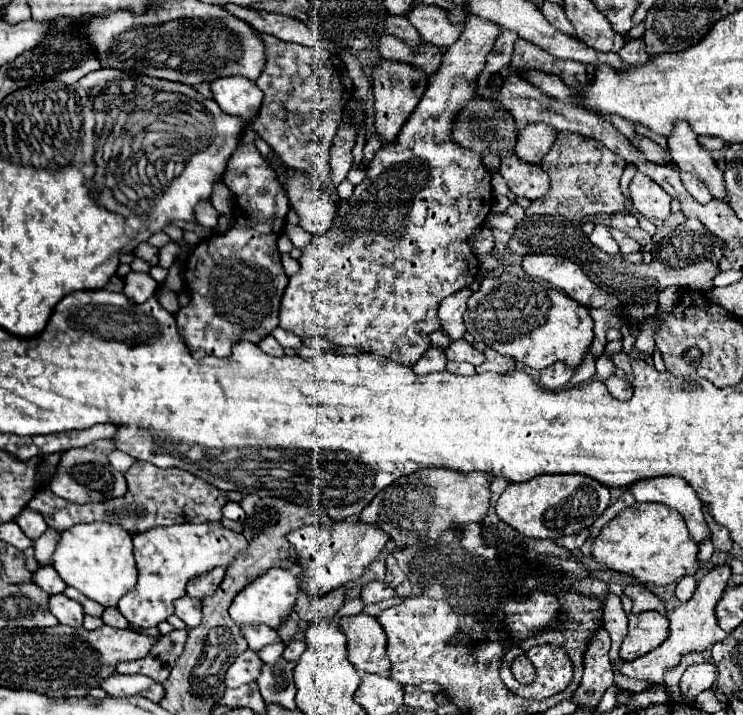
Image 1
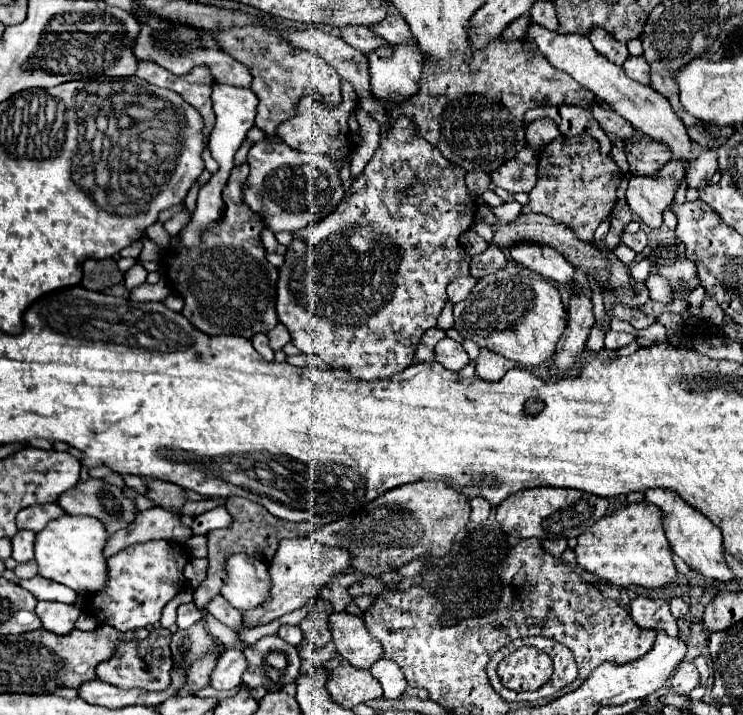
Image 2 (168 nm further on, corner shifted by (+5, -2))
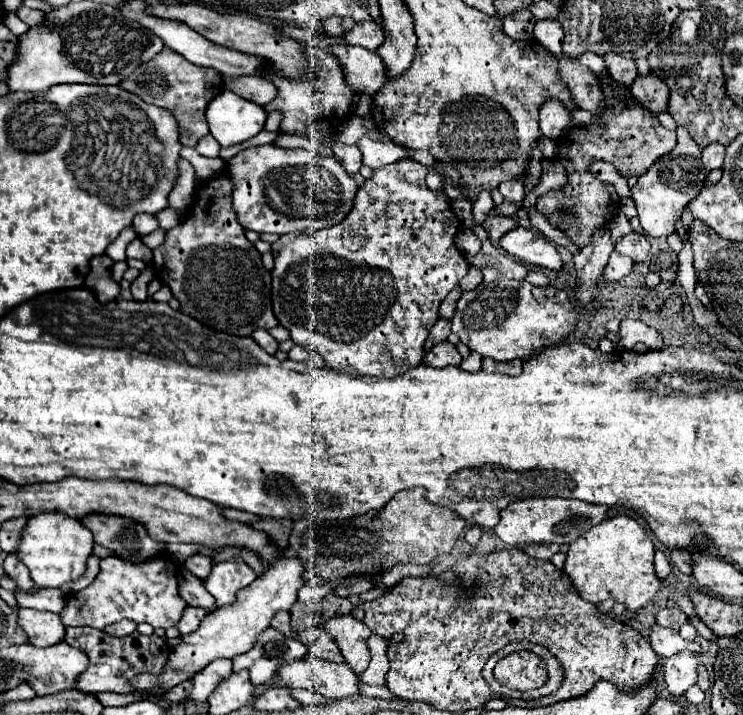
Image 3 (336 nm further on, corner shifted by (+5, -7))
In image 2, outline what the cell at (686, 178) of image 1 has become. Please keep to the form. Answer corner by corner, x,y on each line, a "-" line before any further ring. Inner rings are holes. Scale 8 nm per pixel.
715,149
701,151
699,157
693,159
693,161
687,165
685,183
687,183
689,189
701,191
703,187
709,185
709,179
713,177
715,171
717,171
717,151
715,151

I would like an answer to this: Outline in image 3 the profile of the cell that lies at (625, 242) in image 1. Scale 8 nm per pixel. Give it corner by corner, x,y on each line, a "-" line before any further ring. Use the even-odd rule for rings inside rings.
613,252
607,266
605,266
605,272
603,272
603,280
605,282
615,282
615,280
621,280
625,278
633,268
633,262
629,258
625,258
623,254
617,254

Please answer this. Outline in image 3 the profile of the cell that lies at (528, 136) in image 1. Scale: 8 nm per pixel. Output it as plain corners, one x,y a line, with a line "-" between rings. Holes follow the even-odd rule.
547,100
541,106
539,114
539,128
541,134
547,138
559,138
569,124
569,110
559,100

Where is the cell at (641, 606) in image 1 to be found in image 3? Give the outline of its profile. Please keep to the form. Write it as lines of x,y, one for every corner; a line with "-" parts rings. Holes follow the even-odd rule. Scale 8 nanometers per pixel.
663,626
653,628
651,646
657,652
657,656
661,656
661,658
669,658
669,656
673,656
677,652
683,652
683,650
691,650
691,652
697,652
697,654
701,652
699,644
687,642
675,630
667,630

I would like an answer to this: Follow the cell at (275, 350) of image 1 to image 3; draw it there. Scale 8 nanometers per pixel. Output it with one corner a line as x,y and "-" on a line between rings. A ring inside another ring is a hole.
255,330
255,332
251,334
251,338
253,338
265,352
269,352
269,354
275,354
277,348
279,348
279,342
277,342
267,330

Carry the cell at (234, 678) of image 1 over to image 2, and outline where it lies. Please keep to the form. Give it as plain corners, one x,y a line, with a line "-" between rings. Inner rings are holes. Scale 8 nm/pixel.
227,649
219,661
217,667
213,669
213,677
211,677
211,687
219,689
219,691
229,691
237,685
241,685
241,677
245,673
245,669
249,667
243,651
239,649

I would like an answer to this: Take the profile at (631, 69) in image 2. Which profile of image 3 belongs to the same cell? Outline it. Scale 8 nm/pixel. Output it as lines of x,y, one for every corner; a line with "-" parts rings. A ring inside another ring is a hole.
655,74
639,76
637,82
633,82
631,92
641,102
641,106
645,106
647,110
667,112
669,86
665,86
665,82
661,82
661,78
657,78

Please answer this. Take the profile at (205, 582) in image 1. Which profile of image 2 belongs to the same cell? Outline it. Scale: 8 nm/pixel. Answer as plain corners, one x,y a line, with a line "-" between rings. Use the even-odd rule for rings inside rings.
191,559
189,565
185,567
185,579
187,579
187,585
191,589
197,589
203,579
207,577
207,569
209,569
209,561
207,559

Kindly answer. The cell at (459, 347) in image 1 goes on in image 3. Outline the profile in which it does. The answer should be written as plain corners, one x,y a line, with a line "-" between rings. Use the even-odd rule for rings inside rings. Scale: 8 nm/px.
439,342
437,346
433,346
433,348
423,356
423,364
433,366
433,368
459,366
459,364
461,364
461,356
459,356
457,348
455,348
451,342

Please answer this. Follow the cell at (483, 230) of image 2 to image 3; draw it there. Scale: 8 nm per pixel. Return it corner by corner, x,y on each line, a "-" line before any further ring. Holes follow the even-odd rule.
483,190
483,192
481,192
481,198
477,198
477,202
473,204
473,216
475,216
475,220
477,220
479,224
483,224
485,216
487,216
493,208
495,208
495,204
493,204
493,200
491,200
491,192
489,192
489,190

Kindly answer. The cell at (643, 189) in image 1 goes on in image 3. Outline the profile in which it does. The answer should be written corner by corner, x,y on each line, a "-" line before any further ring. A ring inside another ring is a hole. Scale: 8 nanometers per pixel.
677,128
677,146
669,154
663,154
631,188
643,232
653,238
673,234
685,206
703,190
707,174
709,170
701,162
701,148
685,128

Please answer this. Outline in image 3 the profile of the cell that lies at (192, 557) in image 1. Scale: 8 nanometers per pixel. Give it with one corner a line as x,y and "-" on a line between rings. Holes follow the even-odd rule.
107,556
99,562
99,574
95,582
77,594
71,594
61,610
63,626
93,626
105,628
107,624
129,618
133,622
147,622
153,628
171,628
175,626
183,610
187,608
185,600
177,594
177,564
171,560
155,558
143,566
133,566
117,556
-
107,608
111,608
107,612
-
107,612
107,614
105,614
-
111,614
111,618
109,618

